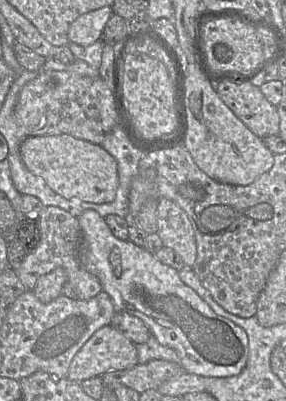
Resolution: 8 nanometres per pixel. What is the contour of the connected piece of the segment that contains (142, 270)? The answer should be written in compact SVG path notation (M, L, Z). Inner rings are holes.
M95 210L84 211L78 221L82 231L80 262L99 279L116 312L125 311L140 318L160 344L176 352L181 366L190 374L231 377L244 369L249 355L244 329L217 315L180 279L177 270L163 264L155 254L129 240L116 238Z

